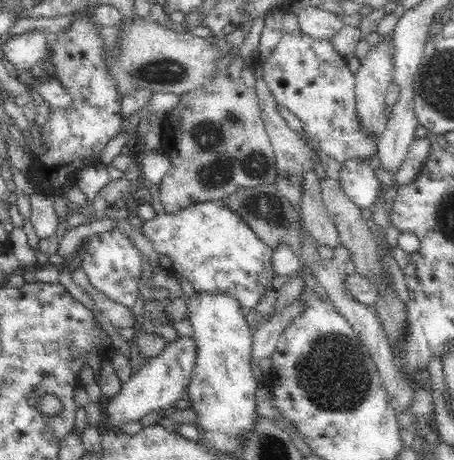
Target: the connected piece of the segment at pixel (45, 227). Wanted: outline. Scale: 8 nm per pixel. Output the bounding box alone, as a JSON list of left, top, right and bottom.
[29,193,59,240]

